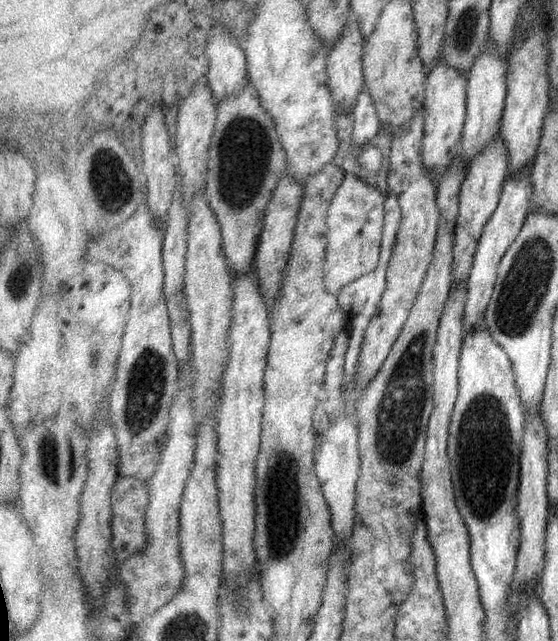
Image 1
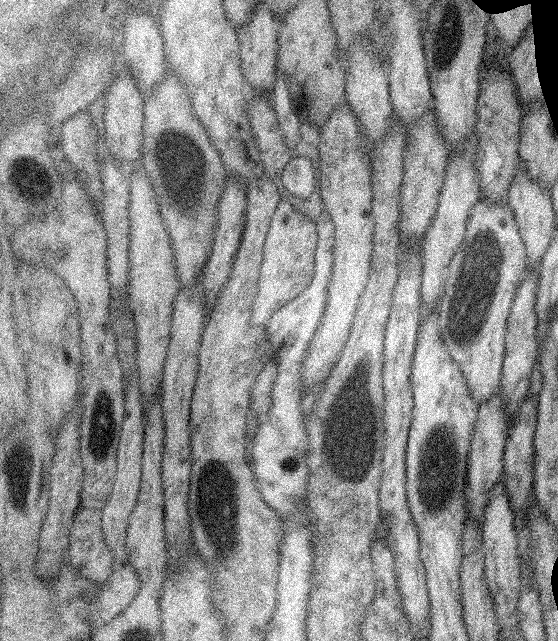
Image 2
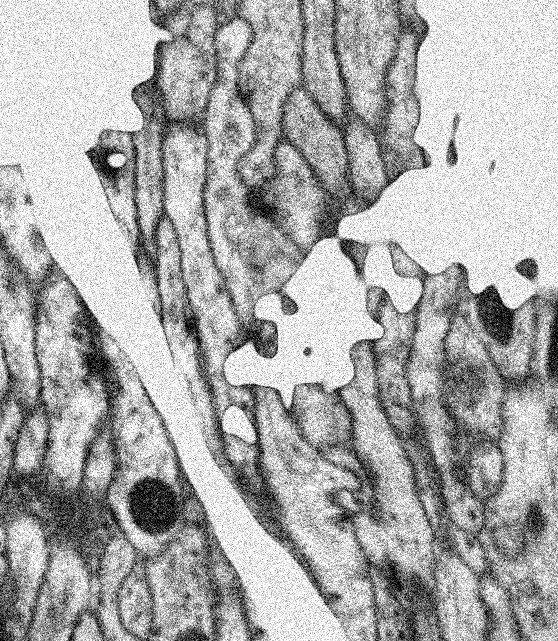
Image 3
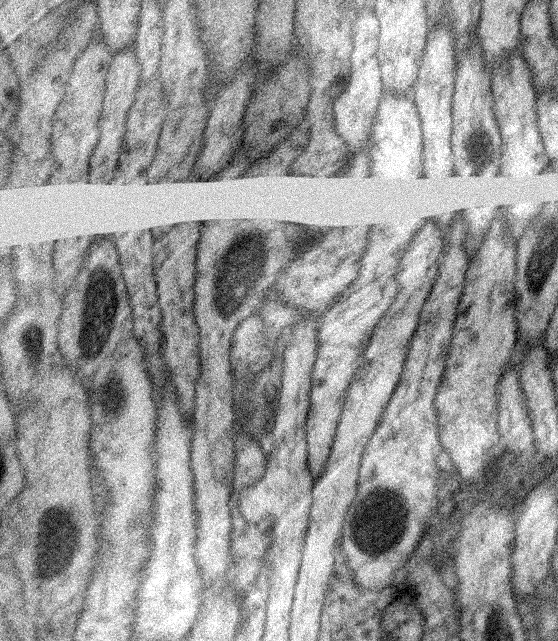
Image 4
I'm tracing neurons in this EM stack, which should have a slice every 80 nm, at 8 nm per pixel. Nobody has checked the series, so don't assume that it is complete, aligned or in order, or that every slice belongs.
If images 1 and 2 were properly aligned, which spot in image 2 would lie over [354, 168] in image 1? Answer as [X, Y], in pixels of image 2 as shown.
[285, 185]

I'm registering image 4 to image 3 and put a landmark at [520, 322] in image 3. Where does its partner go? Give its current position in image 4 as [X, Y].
[72, 346]

